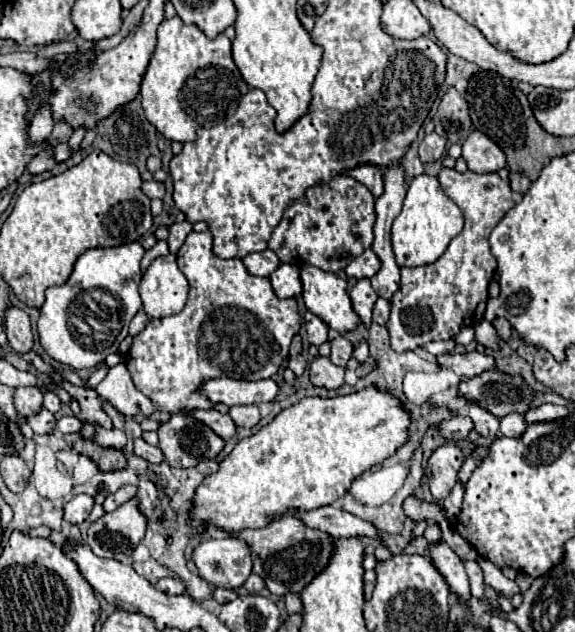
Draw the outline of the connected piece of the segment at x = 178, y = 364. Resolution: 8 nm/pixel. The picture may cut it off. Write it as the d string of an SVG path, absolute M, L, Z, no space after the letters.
M190 232L186 242L182 244L182 248L178 250L178 268L184 272L188 284L190 284L190 296L188 296L188 302L184 306L184 310L180 314L174 314L174 316L166 316L166 318L158 318L158 320L150 320L146 324L146 328L134 336L134 342L132 342L132 348L128 350L128 356L126 356L126 368L130 368L130 376L134 380L134 386L152 400L154 408L158 412L184 412L184 410L206 410L206 398L204 394L200 392L200 386L202 386L202 380L210 380L210 378L232 378L232 380L262 380L262 378L272 378L278 368L282 366L282 362L288 358L288 346L292 342L292 336L300 330L300 314L298 314L298 304L294 298L276 298L274 290L272 290L272 284L268 278L256 278L252 274L248 274L246 266L242 264L240 258L230 258L230 260L222 260L218 258L214 252L212 252L212 234L210 232Z

